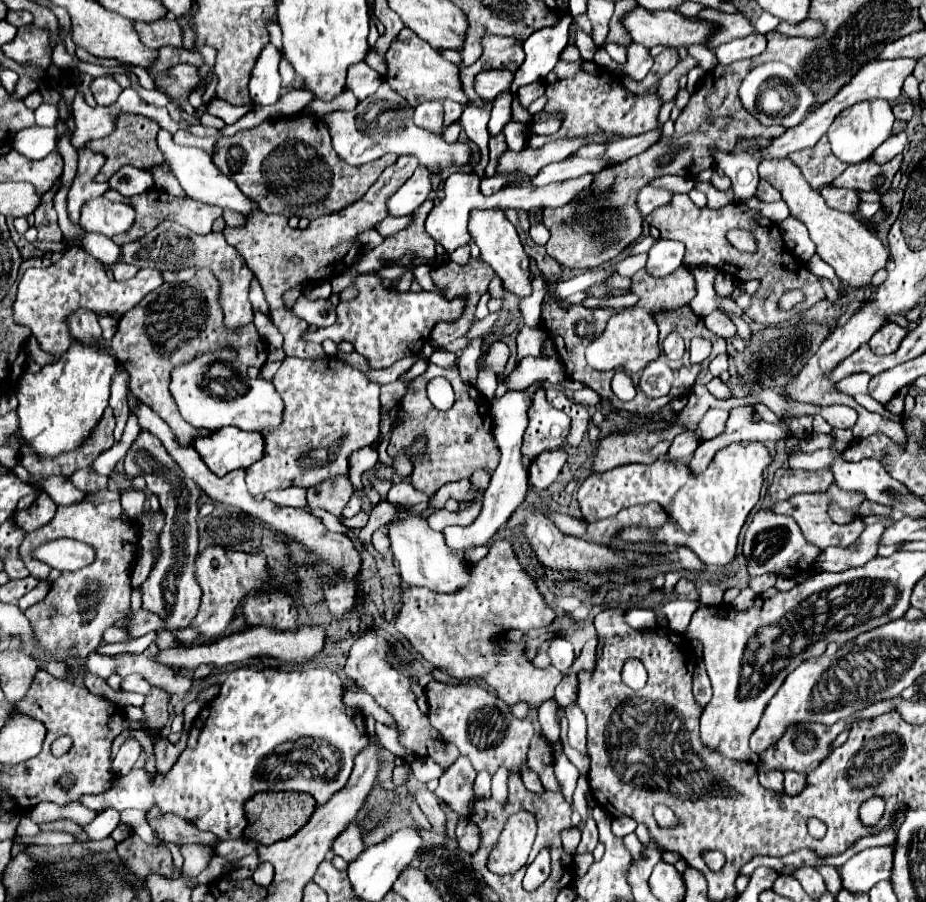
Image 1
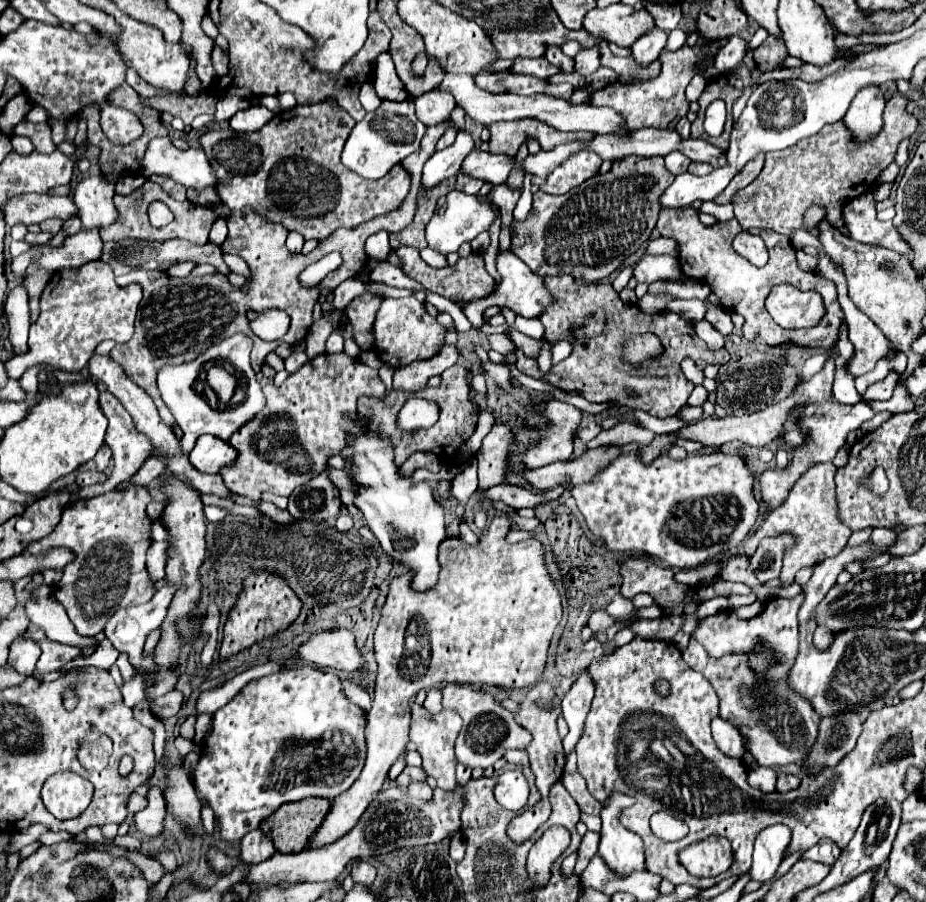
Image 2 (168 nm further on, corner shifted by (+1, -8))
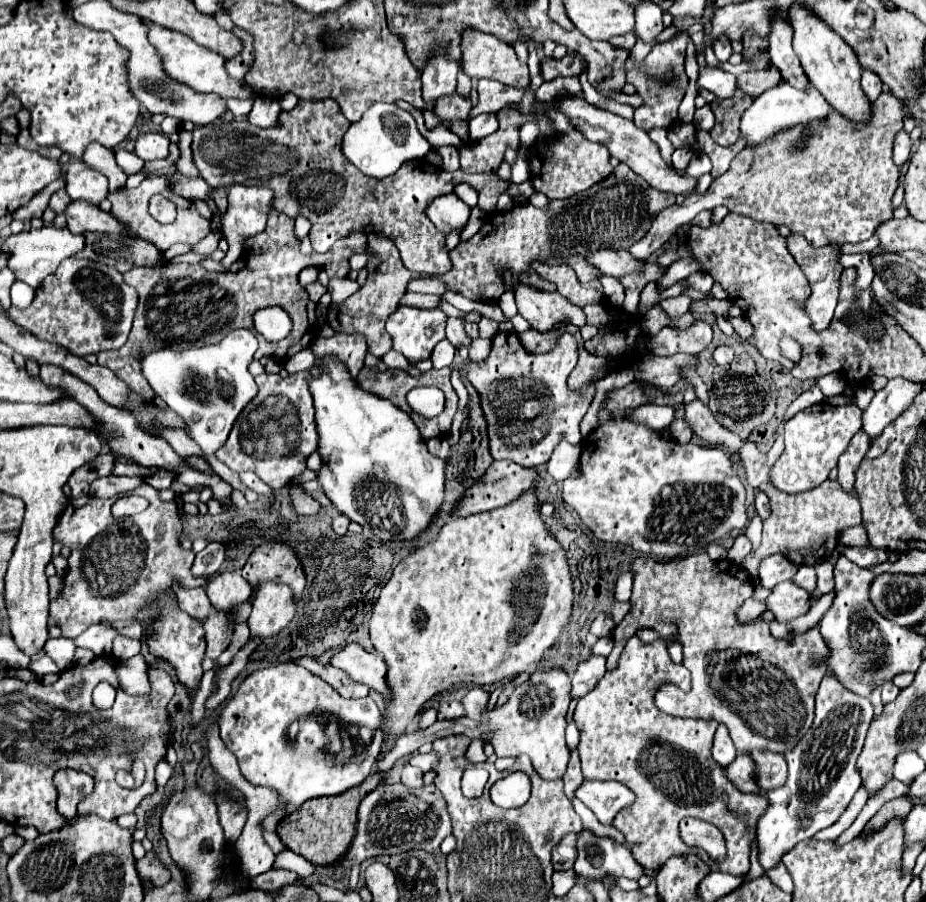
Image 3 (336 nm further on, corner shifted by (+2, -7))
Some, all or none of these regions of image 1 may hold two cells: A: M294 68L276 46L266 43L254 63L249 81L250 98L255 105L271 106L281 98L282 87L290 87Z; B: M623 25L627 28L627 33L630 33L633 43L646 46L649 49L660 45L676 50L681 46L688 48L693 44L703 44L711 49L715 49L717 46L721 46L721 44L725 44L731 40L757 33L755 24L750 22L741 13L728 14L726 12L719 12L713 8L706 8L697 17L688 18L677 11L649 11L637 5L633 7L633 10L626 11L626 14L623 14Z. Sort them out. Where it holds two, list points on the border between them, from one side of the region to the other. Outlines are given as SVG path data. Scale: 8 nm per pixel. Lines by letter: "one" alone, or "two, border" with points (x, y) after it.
A: two, border (282, 54), (277, 64), (282, 86)
B: two, border (697, 17), (713, 21), (718, 25), (718, 29), (709, 38), (707, 45)

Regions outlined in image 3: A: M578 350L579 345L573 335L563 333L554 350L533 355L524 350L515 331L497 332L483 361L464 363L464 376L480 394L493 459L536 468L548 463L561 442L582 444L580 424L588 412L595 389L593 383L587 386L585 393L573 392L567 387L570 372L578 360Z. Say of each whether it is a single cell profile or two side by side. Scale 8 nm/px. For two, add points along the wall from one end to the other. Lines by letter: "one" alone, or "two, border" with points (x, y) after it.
A: one

